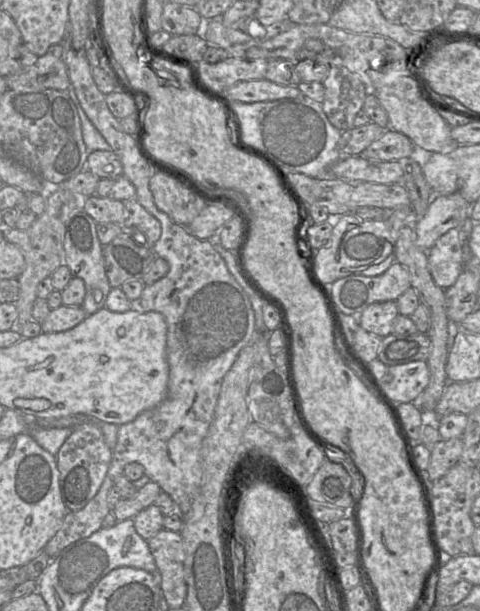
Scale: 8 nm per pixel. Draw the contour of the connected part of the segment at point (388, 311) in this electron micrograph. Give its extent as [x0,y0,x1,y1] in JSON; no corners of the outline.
[358,301,399,338]

